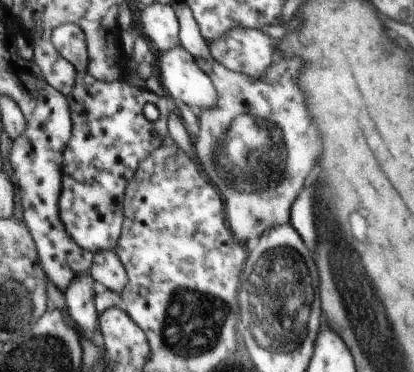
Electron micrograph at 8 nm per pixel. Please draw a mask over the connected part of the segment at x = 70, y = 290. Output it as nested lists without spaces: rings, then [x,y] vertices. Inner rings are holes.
[[[88,272],[77,274],[62,292],[71,320],[77,324],[79,332],[91,342],[97,338],[98,328],[98,314],[94,307],[96,283]]]

